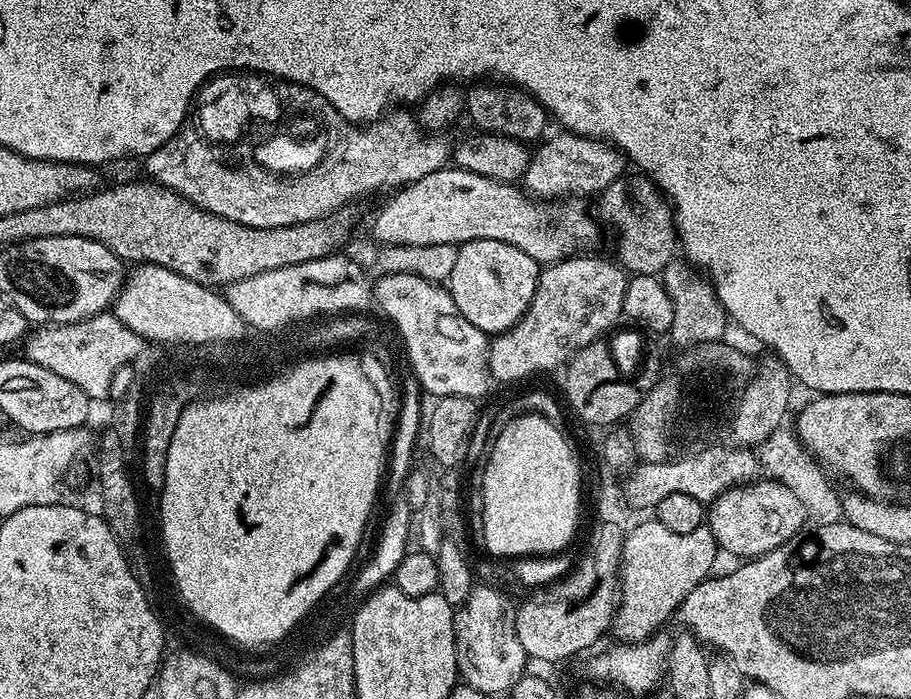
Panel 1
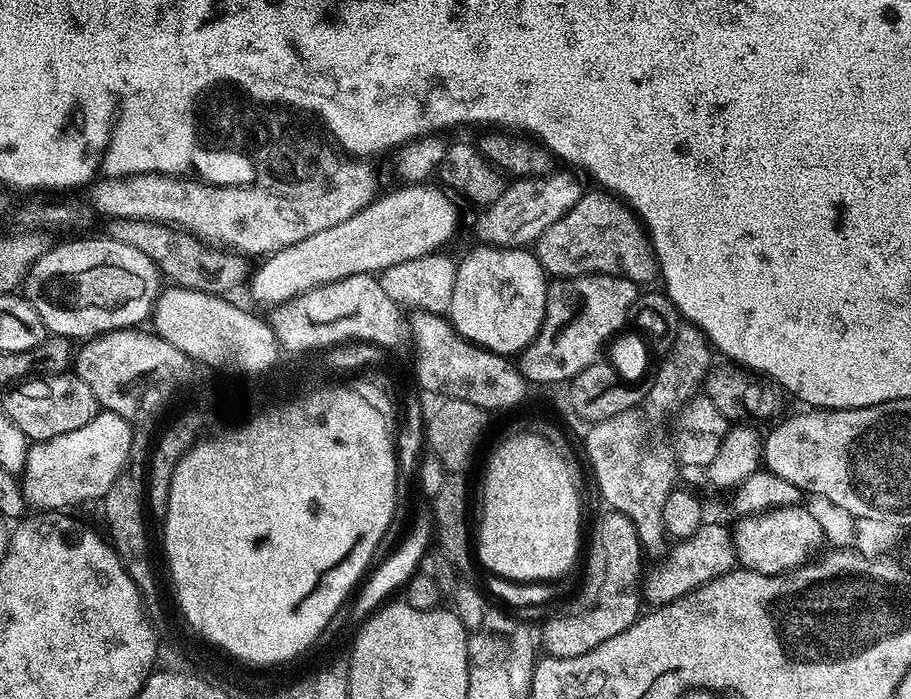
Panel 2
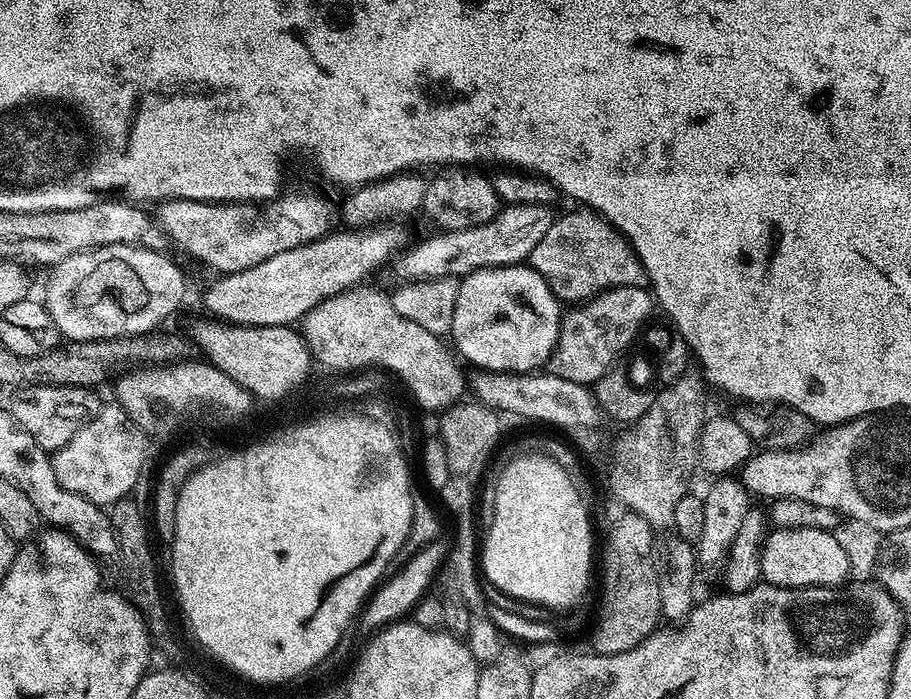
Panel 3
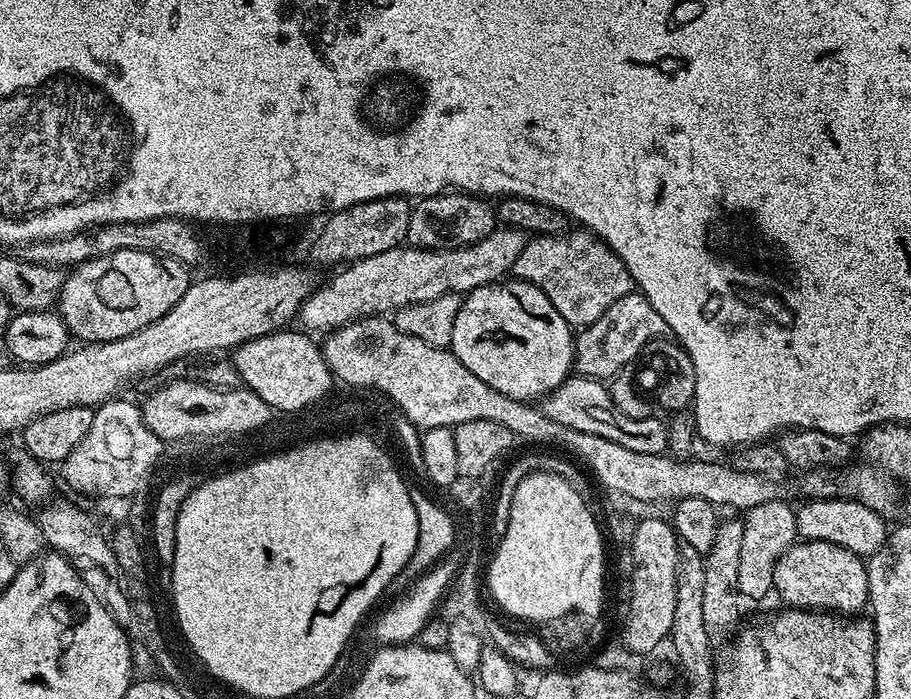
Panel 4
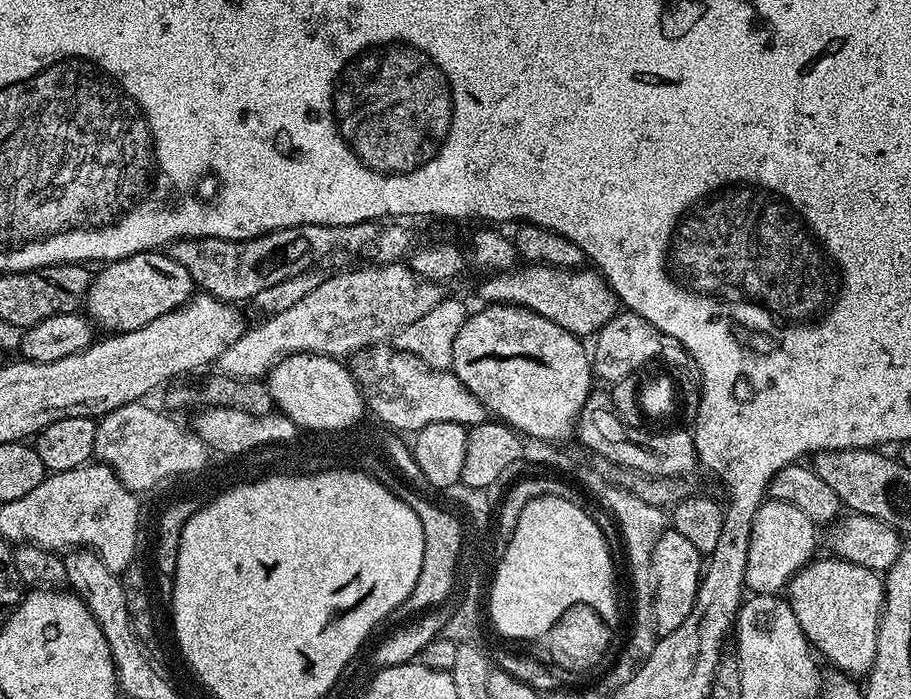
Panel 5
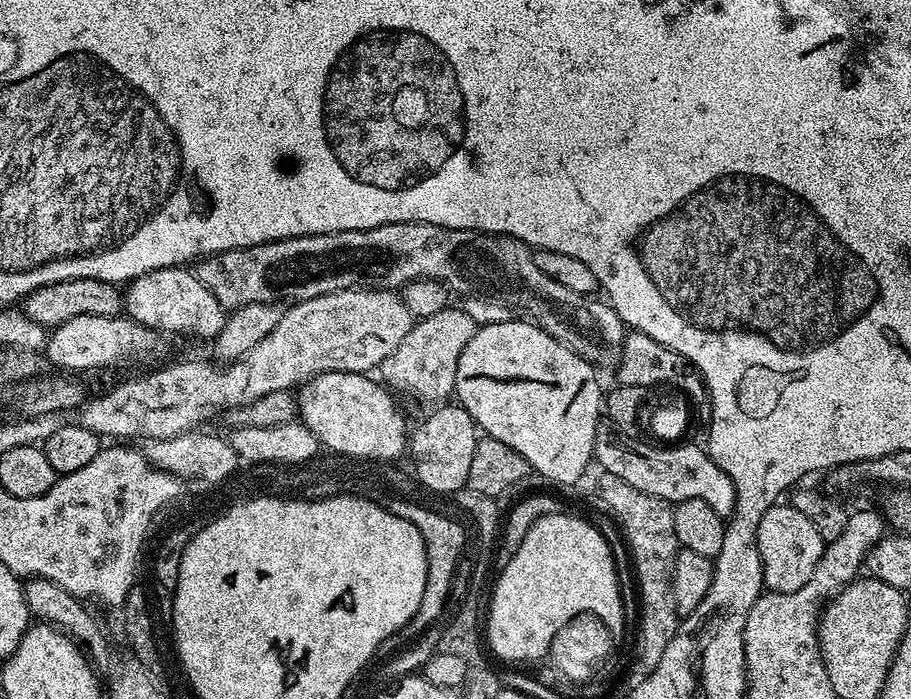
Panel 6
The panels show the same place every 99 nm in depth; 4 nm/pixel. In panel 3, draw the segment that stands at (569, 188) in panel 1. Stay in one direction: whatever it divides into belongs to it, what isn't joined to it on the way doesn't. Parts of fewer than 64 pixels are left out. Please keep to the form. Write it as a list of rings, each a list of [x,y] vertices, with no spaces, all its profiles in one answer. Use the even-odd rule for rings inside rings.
[[[508,204],[501,207],[490,222],[453,232],[440,230],[435,233],[437,236],[414,245],[412,249],[409,247],[399,257],[400,268],[405,272],[405,277],[433,280],[443,276],[463,278],[474,270],[523,264],[531,257],[534,246],[542,242],[546,230],[550,230],[554,219],[554,212],[551,211],[553,209],[547,204]]]

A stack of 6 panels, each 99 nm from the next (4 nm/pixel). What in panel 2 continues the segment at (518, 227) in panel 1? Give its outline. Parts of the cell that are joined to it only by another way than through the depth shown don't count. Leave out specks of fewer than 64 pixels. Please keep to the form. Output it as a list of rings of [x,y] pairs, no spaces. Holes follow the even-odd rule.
[[[405,183],[400,186],[404,188],[396,188],[385,196],[383,193],[361,212],[346,218],[346,222],[338,222],[330,230],[318,230],[318,234],[310,234],[310,238],[269,255],[257,272],[255,269],[250,285],[262,299],[269,300],[269,305],[275,306],[323,284],[354,274],[379,274],[390,266],[398,266],[398,262],[441,251],[456,232],[456,204],[443,187],[433,184]]]

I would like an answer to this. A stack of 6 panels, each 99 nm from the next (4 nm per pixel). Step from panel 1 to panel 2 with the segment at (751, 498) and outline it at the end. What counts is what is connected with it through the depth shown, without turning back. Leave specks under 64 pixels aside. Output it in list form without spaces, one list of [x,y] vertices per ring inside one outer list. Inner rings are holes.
[[[800,504],[771,508],[768,512],[756,512],[752,516],[740,516],[737,521],[731,534],[739,567],[767,576],[777,576],[800,567],[817,551],[815,548],[826,540],[810,509]]]

